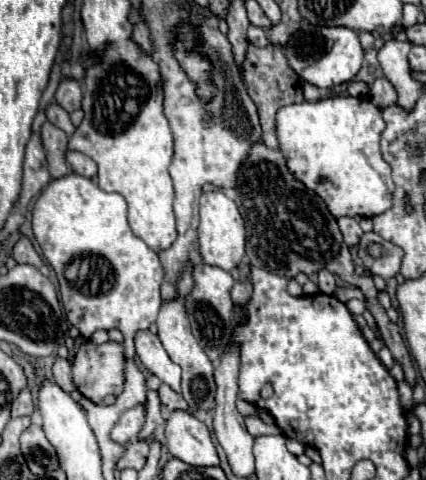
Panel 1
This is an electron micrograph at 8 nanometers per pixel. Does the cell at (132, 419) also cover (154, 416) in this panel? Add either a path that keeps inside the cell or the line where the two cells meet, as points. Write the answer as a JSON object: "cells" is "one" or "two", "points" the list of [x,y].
{"cells":"two","points":[[137,438],[139,432],[141,431],[141,428],[143,427],[143,424],[145,423],[144,405]]}

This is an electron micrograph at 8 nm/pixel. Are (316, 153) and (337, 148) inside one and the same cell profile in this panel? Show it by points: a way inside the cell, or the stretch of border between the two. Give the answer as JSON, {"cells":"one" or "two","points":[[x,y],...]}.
{"cells":"one","points":[[326,151]]}

